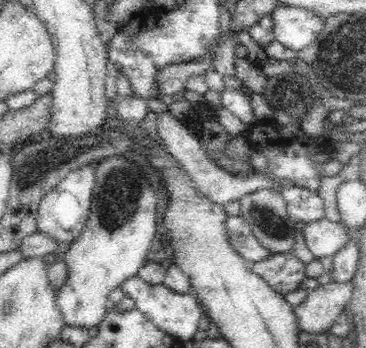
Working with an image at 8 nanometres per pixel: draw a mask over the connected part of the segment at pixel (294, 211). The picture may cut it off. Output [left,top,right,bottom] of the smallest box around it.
[276,186,325,225]

